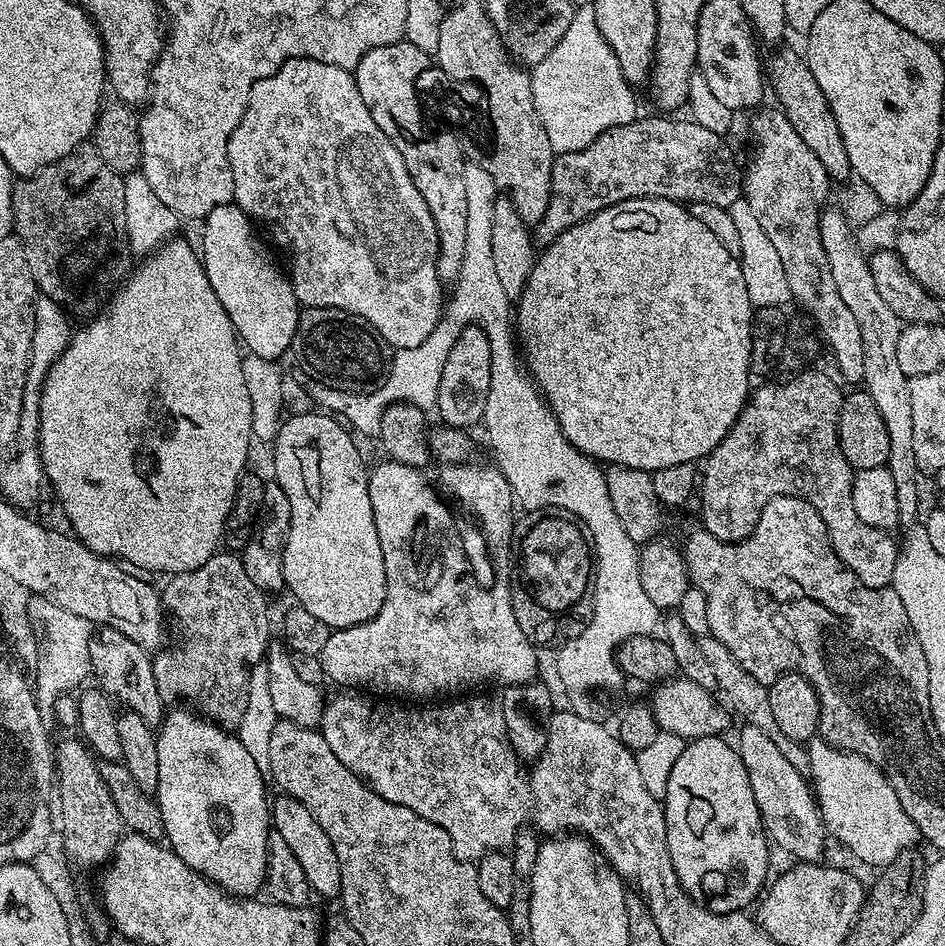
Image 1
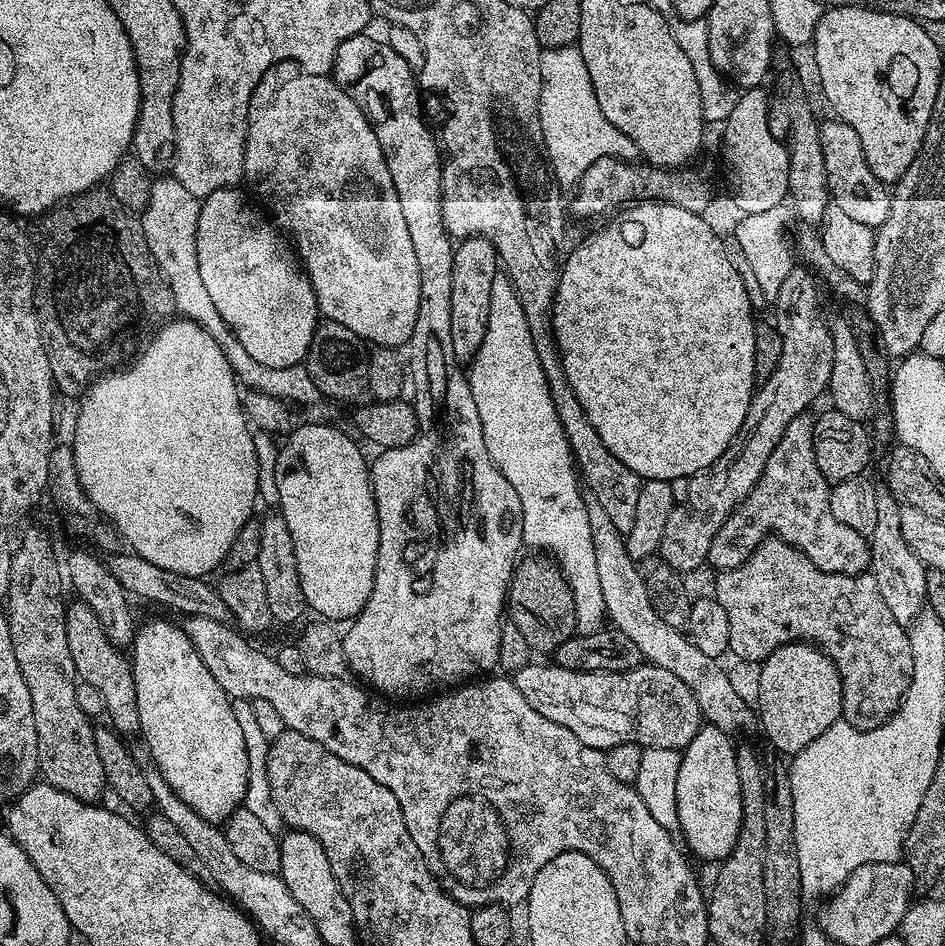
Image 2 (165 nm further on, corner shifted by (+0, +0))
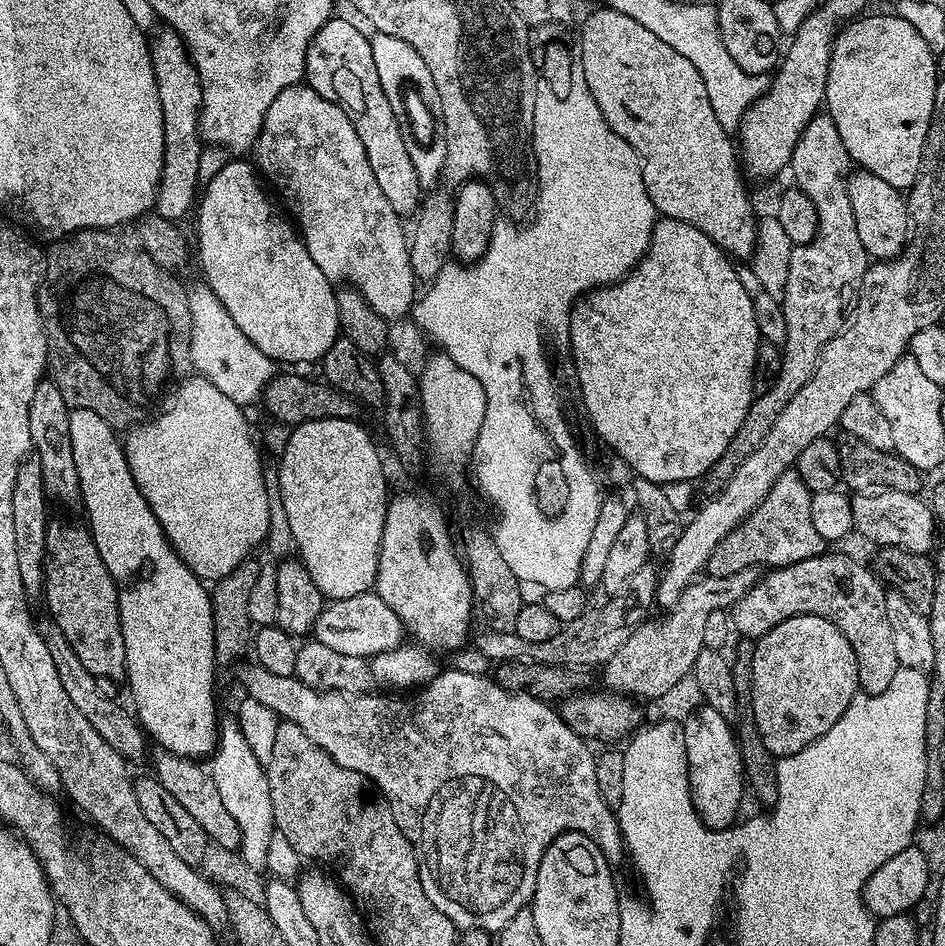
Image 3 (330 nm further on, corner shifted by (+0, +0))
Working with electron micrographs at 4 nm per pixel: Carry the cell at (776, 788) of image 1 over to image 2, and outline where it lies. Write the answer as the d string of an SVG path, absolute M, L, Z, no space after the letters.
M592 491L584 492L584 505L590 518L594 563L598 566L598 583L602 585L606 613L616 617L617 624L624 628L624 632L628 632L640 644L644 659L649 665L670 670L671 674L690 688L690 693L694 694L698 709L707 723L729 734L746 731L752 720L754 724L753 705L747 704L737 695L716 658L702 654L681 629L662 622L648 597L645 573L636 569L639 568L637 561L632 560L626 550L625 533L620 532L614 522L610 522L605 508L598 503L598 498L594 498Z

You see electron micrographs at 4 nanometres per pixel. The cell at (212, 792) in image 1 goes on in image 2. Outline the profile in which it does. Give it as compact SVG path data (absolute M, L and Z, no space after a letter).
M148 620L145 624L141 623L136 633L136 638L130 645L130 659L132 661L132 673L134 674L134 690L138 690L139 735L141 737L144 736L143 747L152 756L152 761L158 771L161 772L163 778L170 784L170 789L174 790L178 798L186 802L190 809L196 811L202 818L208 819L212 824L219 825L221 822L227 821L228 817L243 805L246 782L248 781L246 742L242 738L242 730L238 727L238 718L234 718L232 697L226 694L226 690L222 690L222 686L218 686L218 682L212 677L210 670L206 670L206 662L202 662L194 642L190 642L190 638L179 623L171 624L168 620Z

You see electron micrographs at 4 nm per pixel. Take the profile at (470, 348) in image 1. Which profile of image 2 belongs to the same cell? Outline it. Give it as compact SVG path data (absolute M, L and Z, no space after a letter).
M469 236L454 248L454 275L450 285L450 342L454 346L454 358L471 362L486 338L486 326L490 318L490 290L494 290L494 278L498 274L498 257L492 241L485 236Z

